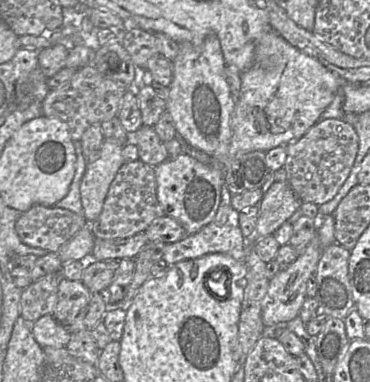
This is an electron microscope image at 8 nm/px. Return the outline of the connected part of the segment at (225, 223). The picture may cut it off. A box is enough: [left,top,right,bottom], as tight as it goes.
[162,184,247,265]

